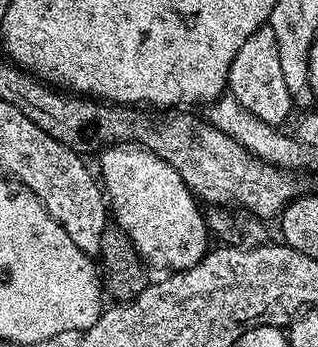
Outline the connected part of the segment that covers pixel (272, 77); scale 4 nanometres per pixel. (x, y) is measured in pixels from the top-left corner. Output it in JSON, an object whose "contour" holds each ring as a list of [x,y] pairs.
{"contour":[[[270,25],[262,26],[245,44],[241,44],[241,52],[233,56],[233,64],[227,77],[229,93],[245,108],[245,112],[253,112],[257,120],[270,126],[282,127],[287,117],[292,117],[293,103],[289,96],[289,88],[285,88],[285,75],[281,72],[281,59],[277,52],[277,36],[273,36]]]}

